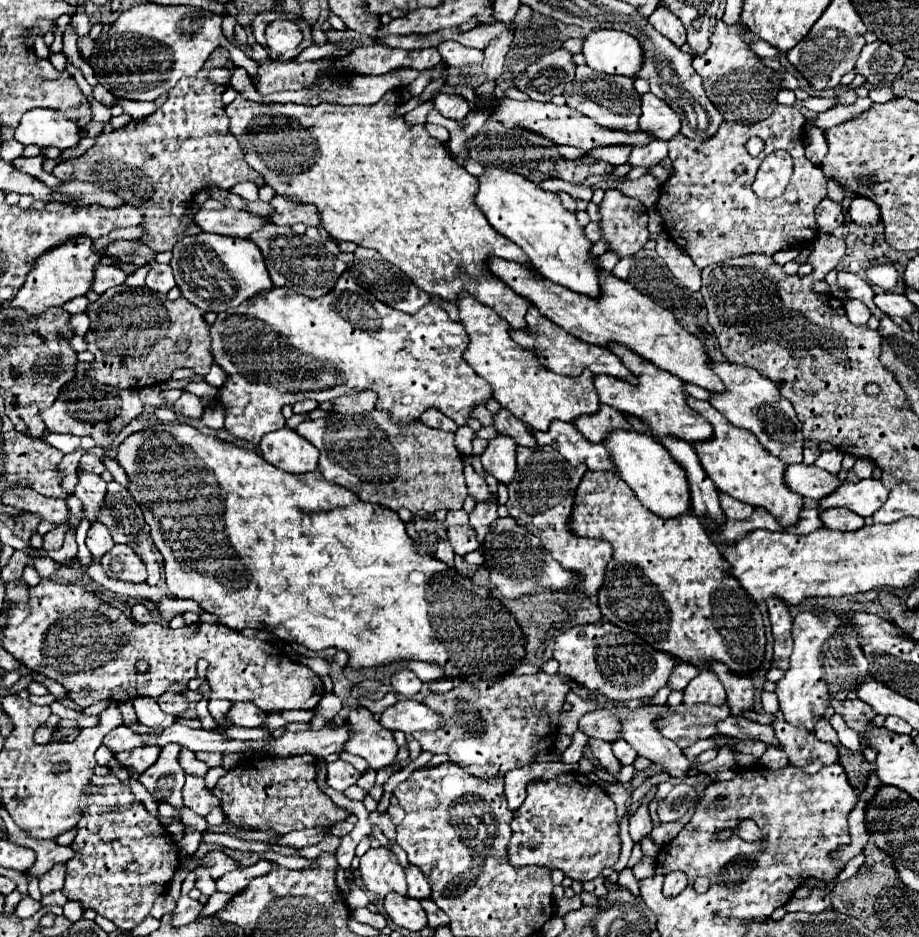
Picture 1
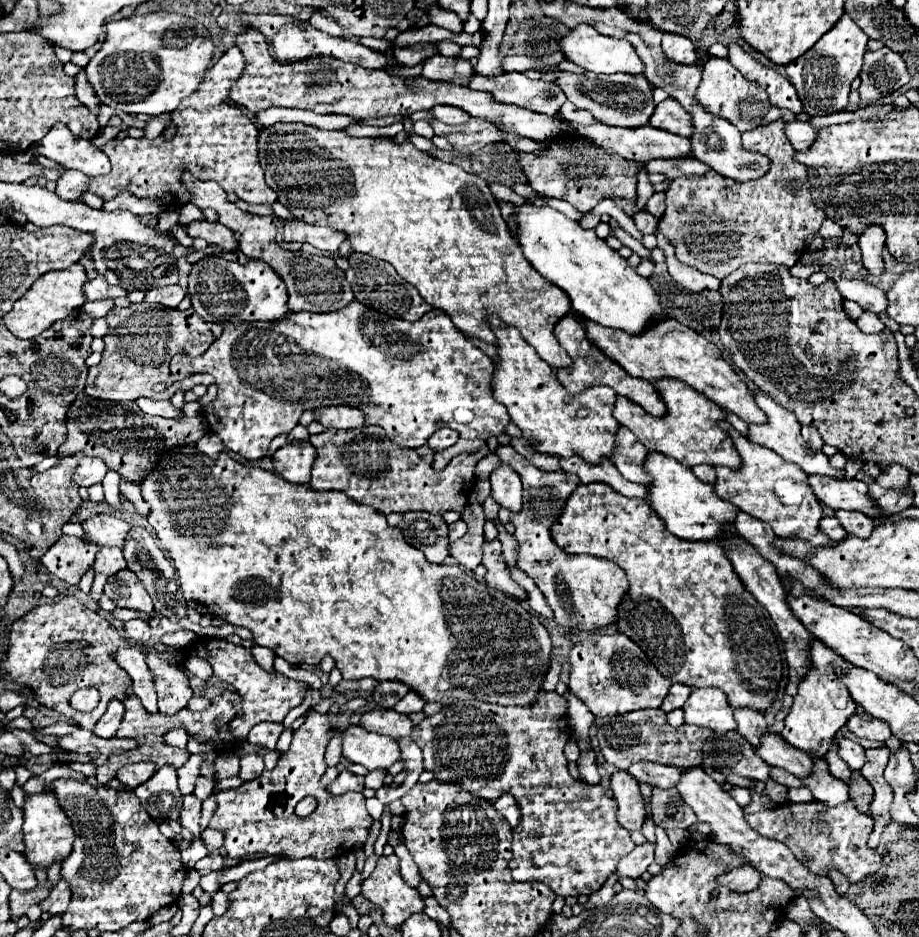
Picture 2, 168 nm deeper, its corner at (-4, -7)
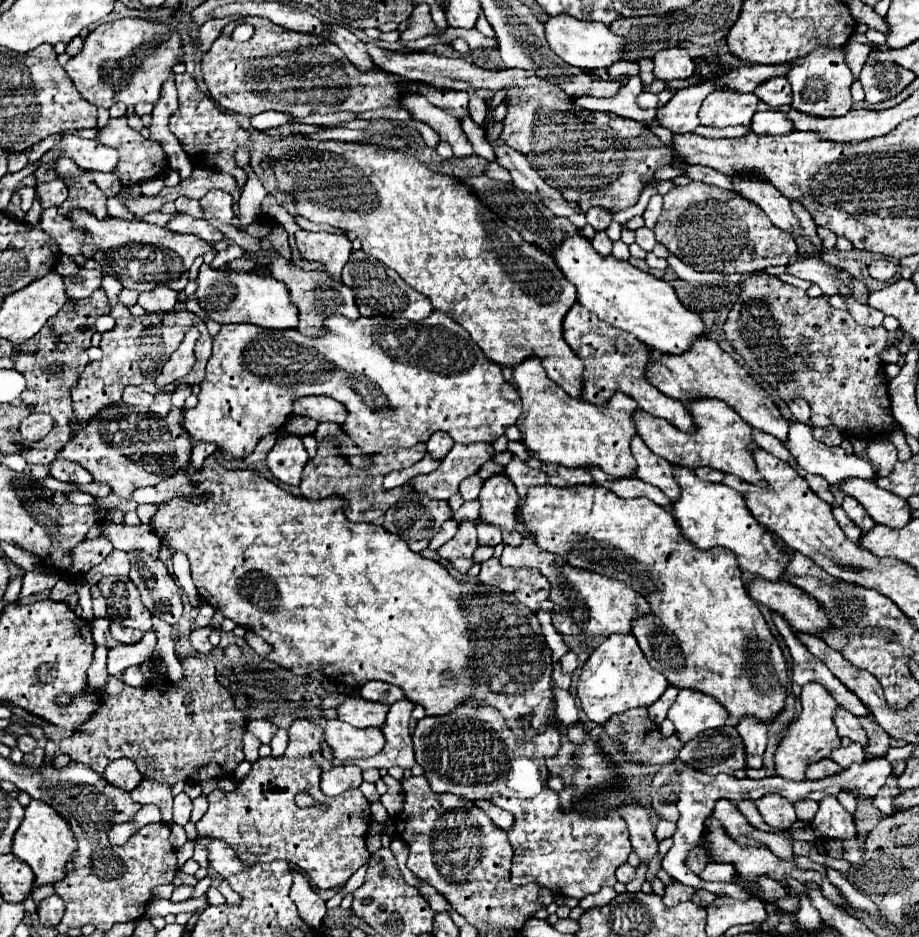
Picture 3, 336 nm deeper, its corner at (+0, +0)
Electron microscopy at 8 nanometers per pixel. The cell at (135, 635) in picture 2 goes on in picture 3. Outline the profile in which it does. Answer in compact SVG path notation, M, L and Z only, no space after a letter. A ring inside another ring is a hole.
M112 622L110 624L110 632L122 644L134 644L134 642L138 642L142 638L140 630L132 630L128 626L120 626L120 622Z

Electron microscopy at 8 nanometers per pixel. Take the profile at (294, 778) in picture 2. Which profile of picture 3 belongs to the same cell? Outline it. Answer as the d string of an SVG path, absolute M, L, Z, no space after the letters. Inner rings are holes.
M296 718L288 729L289 742L288 754L296 756L280 756L280 758L260 758L252 764L250 774L236 784L232 792L224 790L214 790L208 794L210 808L208 812L196 822L196 830L200 836L212 836L228 842L228 846L234 848L238 858L242 862L254 864L254 862L268 862L268 860L290 860L298 868L302 868L306 874L310 874L312 886L326 890L326 888L336 888L342 886L366 860L368 860L368 850L364 844L368 824L370 824L370 802L364 798L364 794L356 790L346 790L340 796L324 796L320 792L320 766L312 758L312 752L322 750L324 740L324 728L316 724L310 718ZM302 790L308 790L316 802L322 806L312 806L306 810L300 810L294 804L294 796Z

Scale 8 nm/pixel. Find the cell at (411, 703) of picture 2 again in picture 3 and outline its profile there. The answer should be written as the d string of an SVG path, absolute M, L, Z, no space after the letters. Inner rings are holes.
M402 698L400 702L394 702L390 706L388 718L382 726L386 746L380 754L366 758L366 760L356 760L354 764L362 770L368 768L390 768L390 766L400 766L404 770L410 770L414 762L414 750L412 750L412 740L410 740L410 714L412 714L414 704L408 702L408 698Z

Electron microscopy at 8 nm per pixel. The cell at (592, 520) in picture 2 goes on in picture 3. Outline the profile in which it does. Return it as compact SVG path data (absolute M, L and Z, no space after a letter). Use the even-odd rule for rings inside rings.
M598 484L572 488L530 488L526 502L518 506L518 520L526 526L526 536L534 534L542 550L566 558L566 562L572 566L622 580L646 598L646 602L650 604L650 614L640 614L640 618L632 622L632 634L638 638L638 644L652 668L660 670L672 686L694 688L714 696L728 708L730 726L736 726L738 720L744 716L756 716L762 722L772 722L774 716L784 708L784 700L788 694L784 654L776 638L772 636L766 620L762 618L758 604L748 596L736 556L730 550L698 550L682 538L676 520L662 506L656 506L646 498L618 498ZM594 546L600 546L606 552L606 558L592 558L590 554L594 552ZM628 562L634 566L632 574L624 570Z

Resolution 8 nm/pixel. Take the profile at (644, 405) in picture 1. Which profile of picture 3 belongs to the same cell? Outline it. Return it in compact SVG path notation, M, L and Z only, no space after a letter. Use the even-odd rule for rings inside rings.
M714 398L688 402L686 408L694 420L694 432L682 432L662 418L654 418L644 410L634 410L634 426L638 430L638 436L650 446L652 452L656 452L656 456L666 458L670 464L686 468L710 466L722 472L732 472L740 480L758 484L760 476L756 474L756 464L752 460L752 448L756 446L750 438L752 428L740 420L740 416L728 404Z

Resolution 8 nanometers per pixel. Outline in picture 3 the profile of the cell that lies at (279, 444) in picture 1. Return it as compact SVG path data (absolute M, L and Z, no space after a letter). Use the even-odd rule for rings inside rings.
M280 436L276 438L274 448L268 452L266 464L274 472L278 480L284 484L298 486L302 468L308 462L308 452L302 446L302 440L298 436Z

